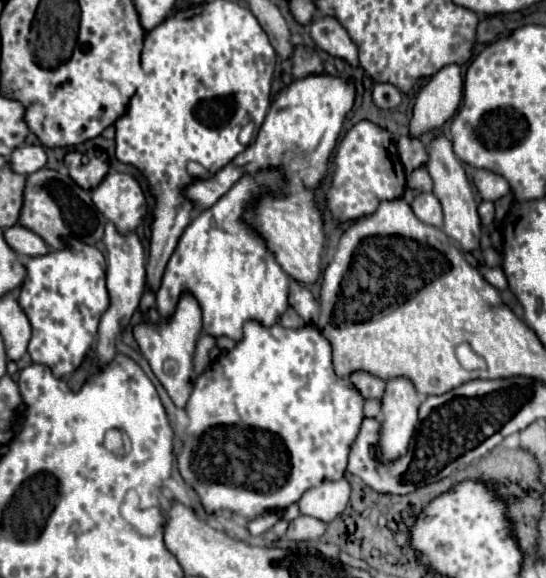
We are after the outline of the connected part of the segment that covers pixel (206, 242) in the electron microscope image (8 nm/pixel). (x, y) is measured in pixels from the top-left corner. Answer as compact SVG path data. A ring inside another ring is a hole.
M278 169L244 175L210 209L198 213L198 217L190 221L178 239L178 247L168 261L162 285L156 293L156 309L162 317L170 317L176 311L180 297L190 291L202 309L202 333L206 335L230 337L238 343L246 321L252 319L264 327L278 323L280 315L288 309L290 279L274 261L262 237L242 221L242 213L260 193L276 193L282 187L284 179Z

